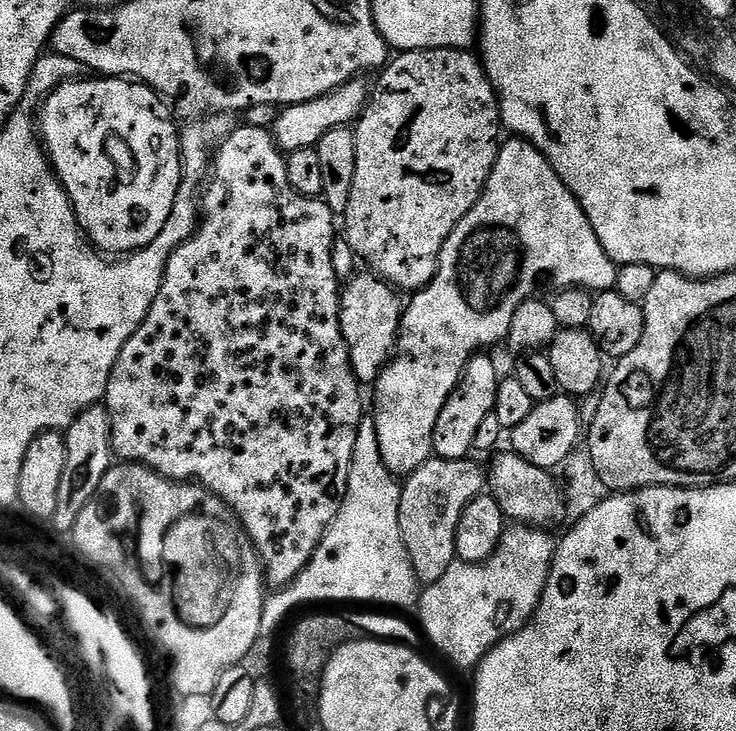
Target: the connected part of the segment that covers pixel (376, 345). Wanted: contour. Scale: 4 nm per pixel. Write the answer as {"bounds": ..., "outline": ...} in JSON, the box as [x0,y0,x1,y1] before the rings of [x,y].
{"bounds":[340,270,402,386],"outline":[[[368,270],[362,272],[353,275],[340,292],[340,329],[348,347],[352,372],[361,385],[372,386],[395,349],[396,337],[400,334],[402,296],[387,280]]]}

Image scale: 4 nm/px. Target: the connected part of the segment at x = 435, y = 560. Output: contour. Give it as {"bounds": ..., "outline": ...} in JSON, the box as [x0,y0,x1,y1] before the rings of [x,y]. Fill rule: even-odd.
{"bounds":[398,458,486,586],"outline":[[[433,458],[427,460],[422,466],[418,466],[418,470],[414,470],[403,481],[400,489],[400,509],[398,510],[398,522],[400,523],[400,529],[402,530],[402,542],[406,542],[406,554],[410,554],[410,562],[414,566],[414,574],[420,579],[421,585],[427,586],[438,582],[438,578],[442,578],[442,574],[446,574],[446,570],[450,570],[452,564],[457,563],[456,558],[456,531],[458,530],[458,522],[462,518],[462,510],[466,510],[466,506],[474,498],[478,498],[482,495],[486,488],[486,468],[482,463],[472,460],[476,458],[465,458],[462,460],[442,460],[439,458]]]}

